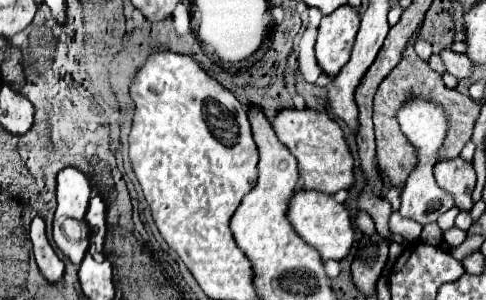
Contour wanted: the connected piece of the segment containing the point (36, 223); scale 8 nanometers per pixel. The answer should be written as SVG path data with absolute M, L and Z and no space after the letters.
M35 215L31 221L31 231L29 231L31 243L33 243L33 253L35 253L35 261L41 269L41 273L47 277L47 281L55 283L63 277L63 261L57 257L57 253L53 251L53 247L47 241L45 235L45 221L41 215Z

